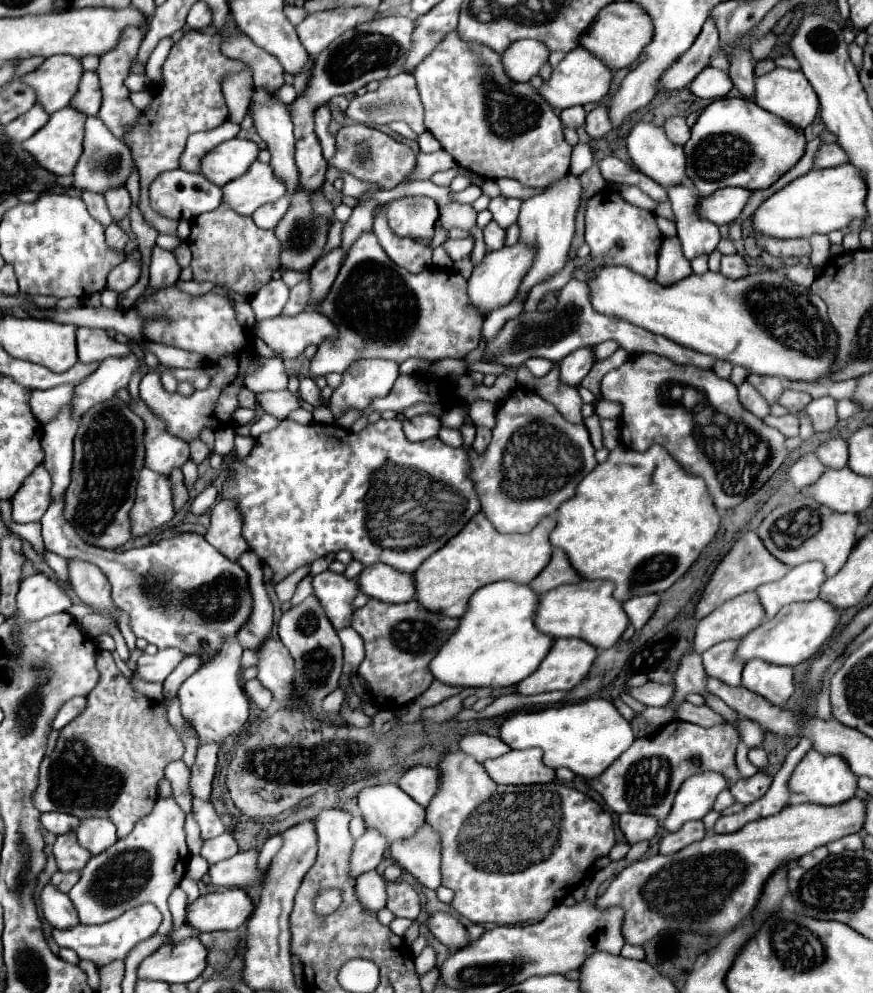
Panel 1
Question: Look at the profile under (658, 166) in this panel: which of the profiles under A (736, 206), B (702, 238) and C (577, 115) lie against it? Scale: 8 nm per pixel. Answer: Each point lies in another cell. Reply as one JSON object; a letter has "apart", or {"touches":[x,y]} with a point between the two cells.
{"A":"apart","B":{"touches":[677,183]},"C":"apart"}

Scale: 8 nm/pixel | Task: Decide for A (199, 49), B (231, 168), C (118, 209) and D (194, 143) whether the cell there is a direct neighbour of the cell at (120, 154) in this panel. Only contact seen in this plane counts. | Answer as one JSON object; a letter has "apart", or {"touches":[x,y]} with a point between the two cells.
{"A":{"touches":[131,153]},"B":"apart","C":{"touches":[114,187]},"D":"apart"}

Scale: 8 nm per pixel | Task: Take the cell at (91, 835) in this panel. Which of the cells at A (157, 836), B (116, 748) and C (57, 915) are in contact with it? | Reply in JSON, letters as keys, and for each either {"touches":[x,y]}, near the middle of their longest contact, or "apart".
{"A":{"touches":[105,849]},"B":{"touches":[104,818]},"C":"apart"}

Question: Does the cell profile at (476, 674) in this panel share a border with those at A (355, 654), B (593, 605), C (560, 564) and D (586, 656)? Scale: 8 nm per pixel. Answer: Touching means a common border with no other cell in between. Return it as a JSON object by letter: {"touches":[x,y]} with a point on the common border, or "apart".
{"A":"apart","B":{"touches":[534,622]},"C":{"touches":[534,590]},"D":{"touches":[538,666]}}

